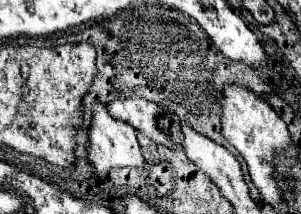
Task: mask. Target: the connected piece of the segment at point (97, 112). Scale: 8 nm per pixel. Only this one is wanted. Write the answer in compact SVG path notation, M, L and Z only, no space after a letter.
M93 105L93 123L89 129L89 141L91 141L89 159L95 165L95 173L99 179L105 179L111 169L121 169L121 167L143 169L145 167L141 145L137 141L137 131L131 125L113 119L105 105Z

